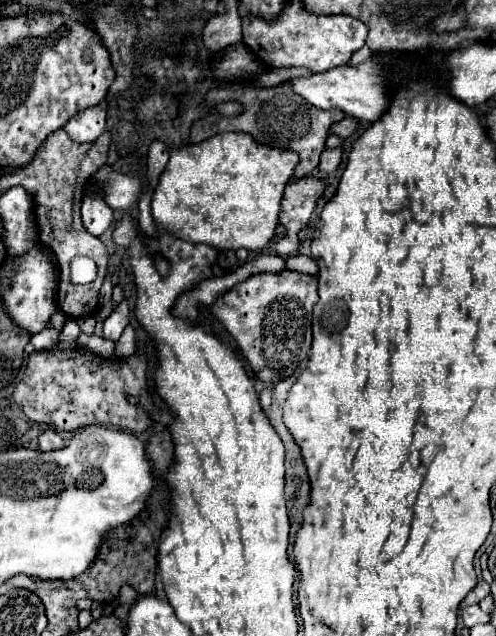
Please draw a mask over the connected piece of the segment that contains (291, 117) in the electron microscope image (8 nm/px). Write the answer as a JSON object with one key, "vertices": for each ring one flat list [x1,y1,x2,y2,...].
{"vertices":[[282,83,276,87,244,87,244,89,212,89,206,97,208,105,214,103,222,103,222,101,230,101,236,99,244,105,244,113,234,117,234,119,222,119,222,115,218,113,210,113,206,119,200,119,192,125,190,131,190,143,202,143,208,137,216,135,216,133,224,133,224,131,244,131,250,133,254,139,258,139,258,143,266,143,266,145,274,145,274,147,282,147,282,149,290,149,290,151,298,151,300,155,300,163,294,171,294,179,300,179,304,175,310,175,316,171,318,167,318,159,320,153,324,151,324,143,328,137,328,129,332,123,342,121,346,115,342,111,322,111,310,103,306,103,300,95,296,95,290,87,290,83]]}

